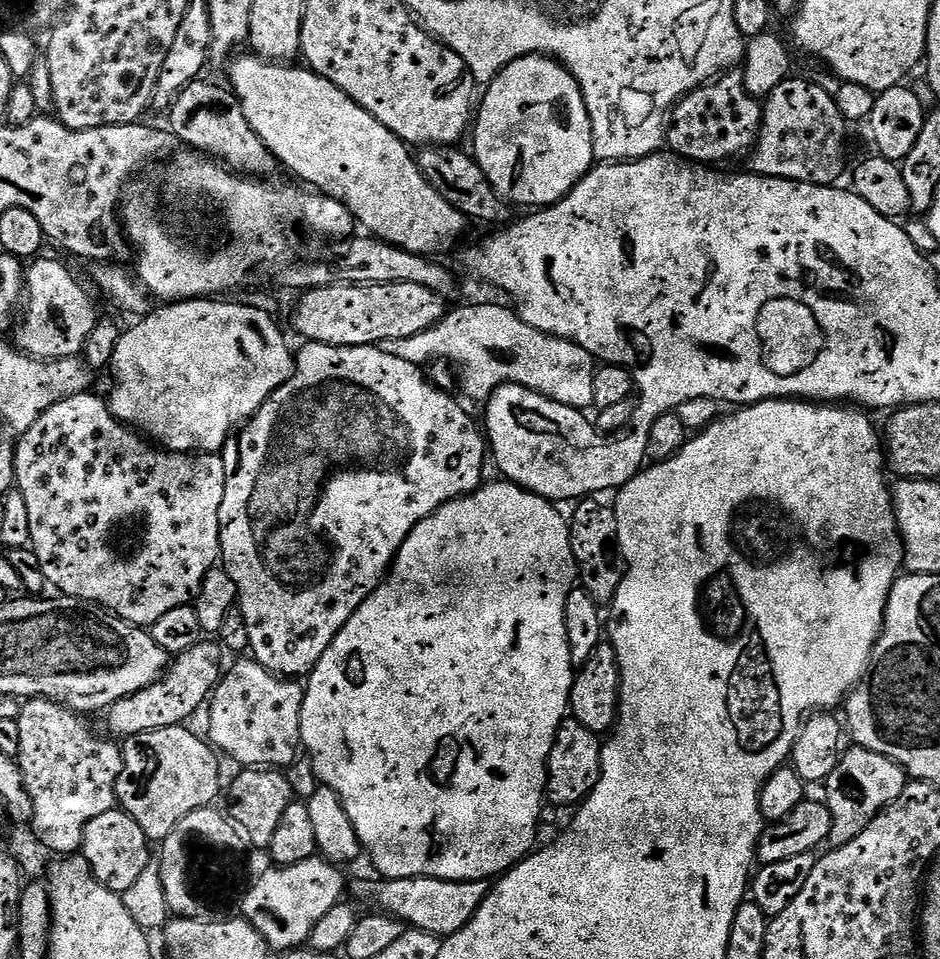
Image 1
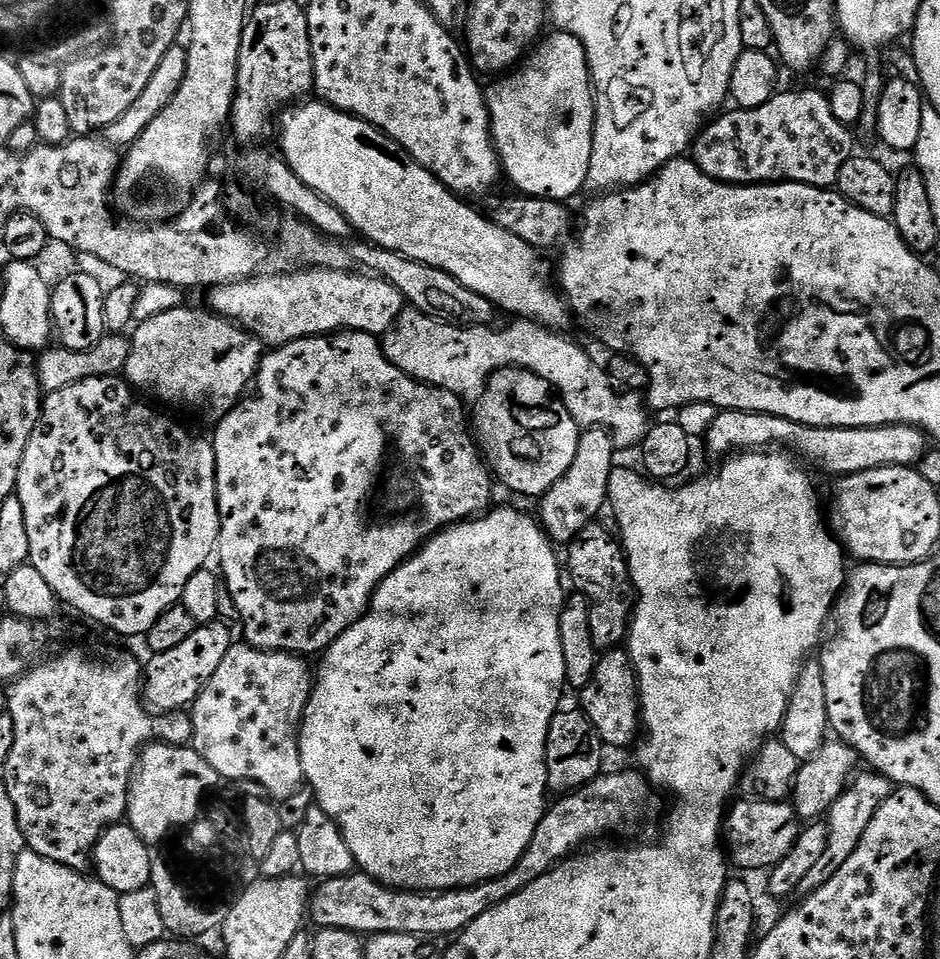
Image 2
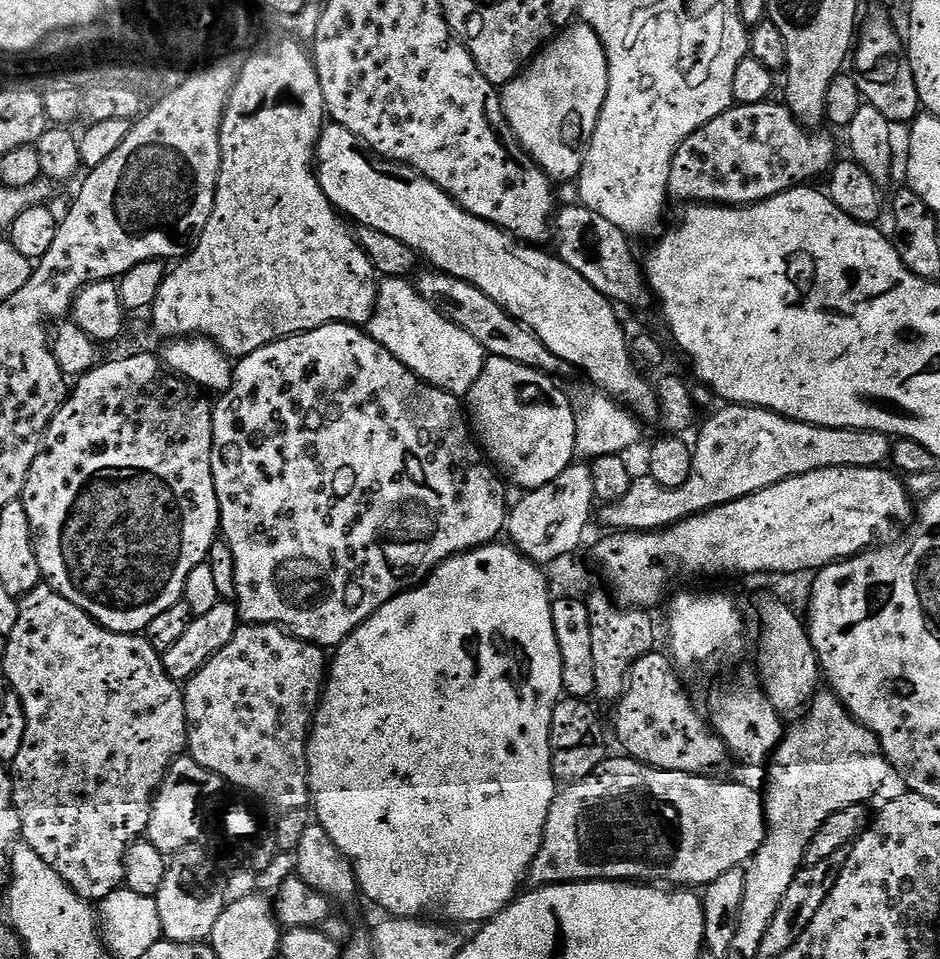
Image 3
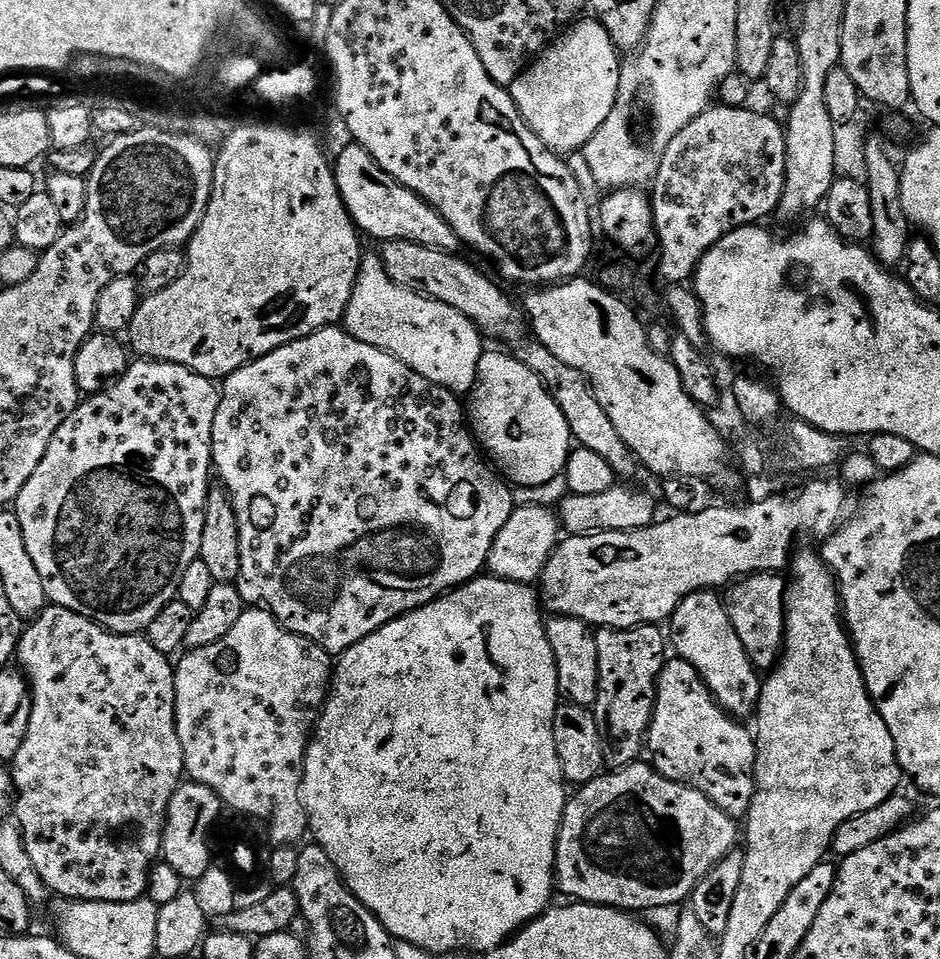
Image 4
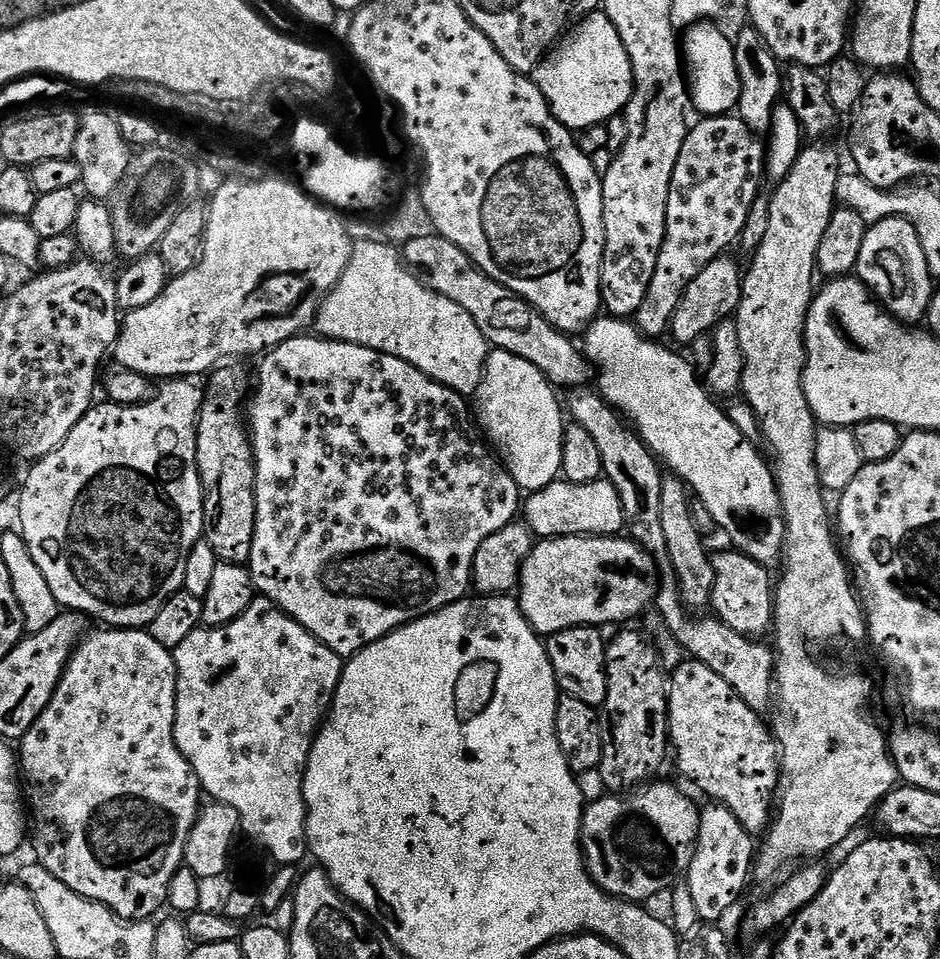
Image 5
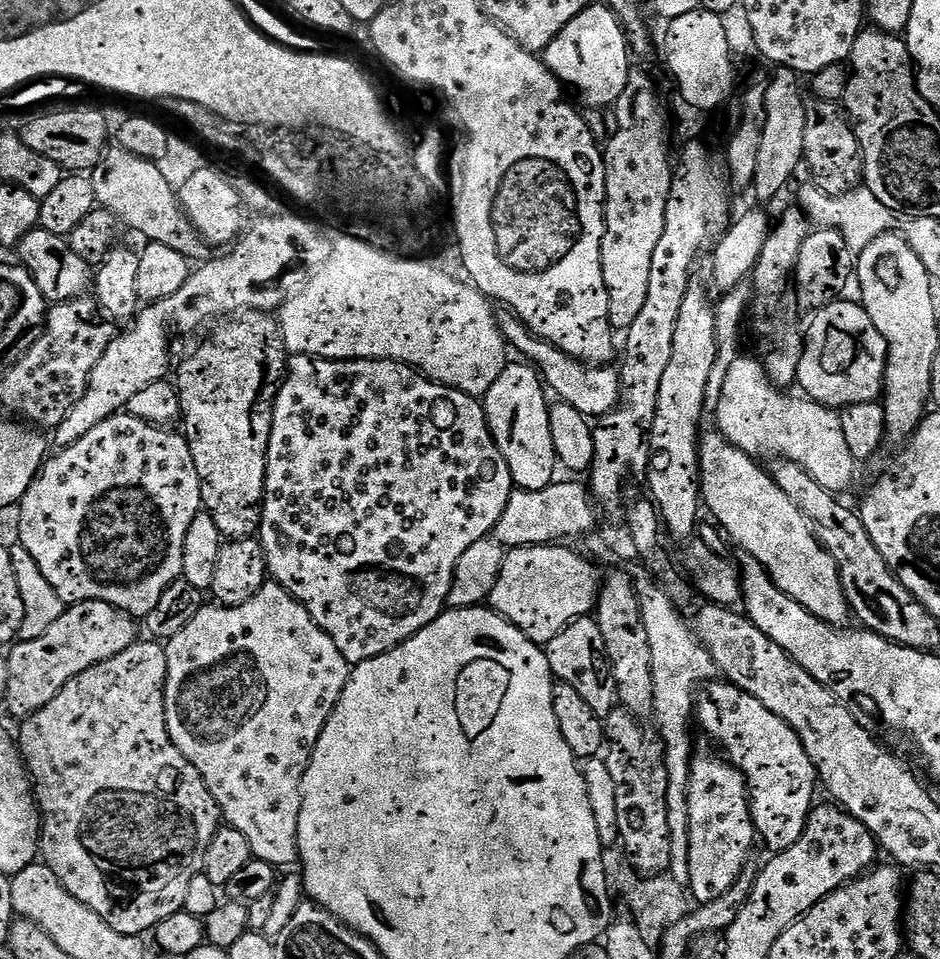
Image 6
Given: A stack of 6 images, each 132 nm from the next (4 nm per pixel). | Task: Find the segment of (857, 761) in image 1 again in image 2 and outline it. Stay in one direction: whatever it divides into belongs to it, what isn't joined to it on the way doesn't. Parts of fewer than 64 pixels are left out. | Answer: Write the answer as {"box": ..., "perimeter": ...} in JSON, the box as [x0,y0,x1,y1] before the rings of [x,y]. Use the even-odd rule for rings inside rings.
{"box":[801,770,894,894],"perimeter":[[[875,770],[862,772],[853,775],[852,779],[848,781],[848,787],[834,801],[831,810],[827,812],[826,850],[818,858],[817,864],[807,872],[806,878],[802,878],[801,893],[807,894],[826,886],[826,882],[830,882],[830,878],[834,878],[834,874],[838,874],[838,870],[842,870],[842,862],[846,862],[846,858],[850,858],[850,854],[854,854],[854,850],[858,850],[858,842],[862,842],[862,834],[866,834],[866,826],[870,826],[870,822],[874,818],[874,814],[878,814],[882,802],[886,802],[886,798],[892,795],[894,785],[891,780],[887,780]]]}

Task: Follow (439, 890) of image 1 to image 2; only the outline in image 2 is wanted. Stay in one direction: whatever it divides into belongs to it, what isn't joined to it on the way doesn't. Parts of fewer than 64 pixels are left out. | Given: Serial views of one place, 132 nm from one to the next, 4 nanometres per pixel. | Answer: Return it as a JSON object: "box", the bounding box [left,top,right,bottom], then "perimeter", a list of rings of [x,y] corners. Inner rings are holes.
{"box":[310,772,657,938],"perimeter":[[[636,772],[601,774],[577,792],[561,795],[557,799],[560,801],[553,808],[551,805],[540,819],[526,854],[522,854],[519,862],[498,878],[482,880],[468,888],[451,888],[449,892],[406,892],[402,888],[387,888],[365,872],[356,870],[350,876],[320,880],[317,888],[315,885],[310,896],[311,923],[313,920],[317,929],[350,930],[368,938],[382,934],[455,937],[468,928],[474,918],[482,918],[482,914],[486,914],[486,910],[494,910],[498,902],[514,898],[514,894],[530,886],[530,882],[542,878],[542,874],[579,853],[585,846],[603,841],[600,839],[611,832],[632,836],[636,832],[636,824],[654,819],[657,793],[647,775]]]}

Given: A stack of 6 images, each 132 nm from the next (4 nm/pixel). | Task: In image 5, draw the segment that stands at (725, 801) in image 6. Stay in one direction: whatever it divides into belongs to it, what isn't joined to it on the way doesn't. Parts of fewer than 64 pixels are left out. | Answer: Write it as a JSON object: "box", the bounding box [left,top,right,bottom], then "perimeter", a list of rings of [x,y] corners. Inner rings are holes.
{"box":[686,802,758,922],"perimeter":[[[715,802],[705,803],[700,808],[700,825],[694,858],[690,862],[686,881],[694,898],[695,909],[700,920],[704,922],[720,922],[732,907],[740,900],[744,887],[748,884],[748,876],[753,875],[754,861],[758,855],[757,841],[734,818],[730,809]]]}

